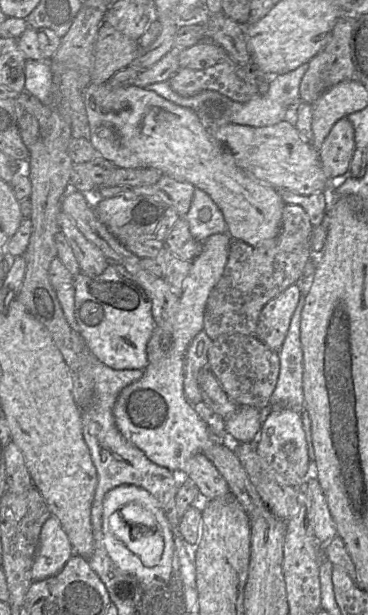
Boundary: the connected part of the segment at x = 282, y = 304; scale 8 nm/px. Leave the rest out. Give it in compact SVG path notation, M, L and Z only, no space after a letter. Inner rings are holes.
M292 284L261 310L255 336L269 349L275 352L281 349L299 297L298 285Z

